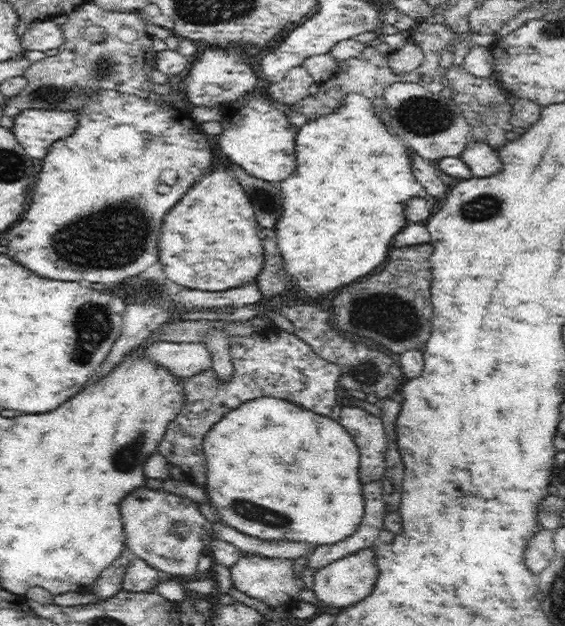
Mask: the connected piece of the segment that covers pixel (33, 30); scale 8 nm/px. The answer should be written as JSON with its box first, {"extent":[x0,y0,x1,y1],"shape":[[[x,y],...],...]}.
{"extent":[20,18,65,51],"shape":[[[49,18],[47,21],[33,21],[20,37],[21,46],[25,50],[45,51],[61,48],[65,42],[65,35],[60,25]]]}

